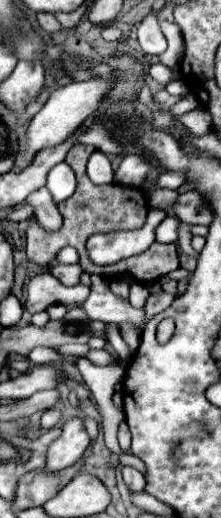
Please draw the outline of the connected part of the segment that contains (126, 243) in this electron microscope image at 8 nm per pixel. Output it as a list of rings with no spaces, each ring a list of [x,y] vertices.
[[[151,208],[143,228],[133,232],[111,232],[111,234],[93,234],[87,240],[87,254],[95,264],[115,264],[123,258],[137,256],[145,252],[155,242],[155,228],[167,216],[165,210]]]

